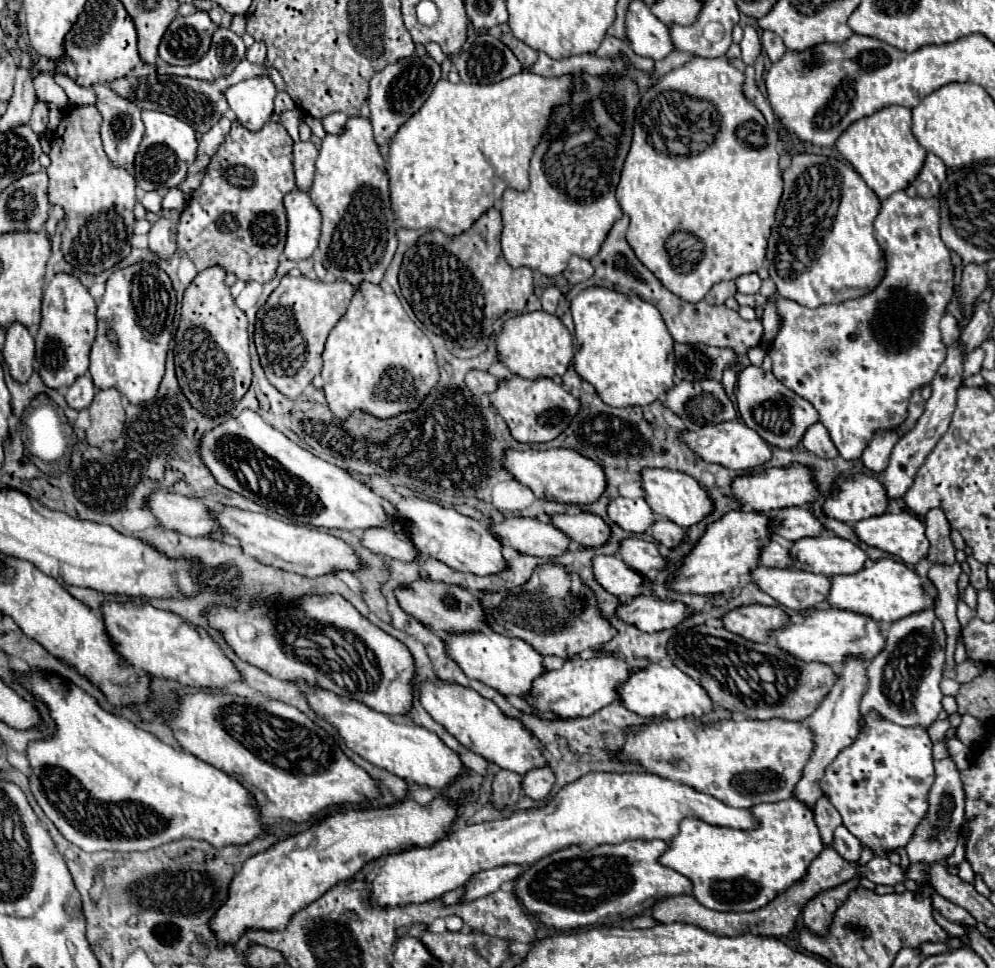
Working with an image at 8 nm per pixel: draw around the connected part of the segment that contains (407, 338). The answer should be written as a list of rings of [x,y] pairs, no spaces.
[[[363,282],[349,308],[347,314],[337,322],[331,330],[325,350],[323,350],[323,370],[321,376],[325,380],[323,392],[329,410],[339,418],[349,418],[353,410],[363,410],[375,418],[393,418],[395,414],[417,410],[423,398],[437,386],[439,382],[439,366],[435,362],[435,352],[429,338],[411,322],[407,312],[403,310],[399,298],[393,292],[385,292],[381,286]]]

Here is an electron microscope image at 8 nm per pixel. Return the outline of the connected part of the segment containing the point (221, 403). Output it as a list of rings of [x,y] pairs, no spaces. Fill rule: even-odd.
[[[219,266],[197,274],[183,296],[179,328],[175,332],[175,374],[191,406],[213,418],[213,410],[233,410],[251,384],[247,316],[231,298],[225,286],[225,272]]]

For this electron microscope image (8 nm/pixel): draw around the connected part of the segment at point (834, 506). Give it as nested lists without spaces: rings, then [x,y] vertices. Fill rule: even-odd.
[[[853,474],[841,480],[841,488],[833,498],[827,498],[823,512],[847,524],[863,518],[885,514],[889,498],[885,486],[871,474]]]

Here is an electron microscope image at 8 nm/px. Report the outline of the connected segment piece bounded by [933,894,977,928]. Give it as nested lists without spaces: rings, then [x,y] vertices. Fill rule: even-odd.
[[[933,894],[933,908],[937,908],[949,922],[955,922],[955,924],[967,922],[967,926],[975,926],[975,928],[977,928],[975,918],[973,918],[967,910],[963,910],[961,906],[955,906],[953,902],[945,900],[945,898],[939,896],[939,894]]]

